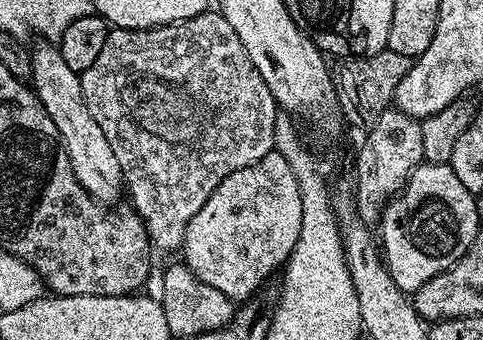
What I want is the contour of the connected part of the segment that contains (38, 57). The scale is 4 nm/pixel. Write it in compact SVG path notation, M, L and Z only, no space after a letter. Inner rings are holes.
M44 46L48 47L34 47L31 54L32 90L60 133L78 184L99 203L110 205L124 191L120 161L116 161L116 153L112 153L112 145L108 145L104 129L100 129L96 117L88 113L88 105L82 93L81 74L66 64L57 46Z

